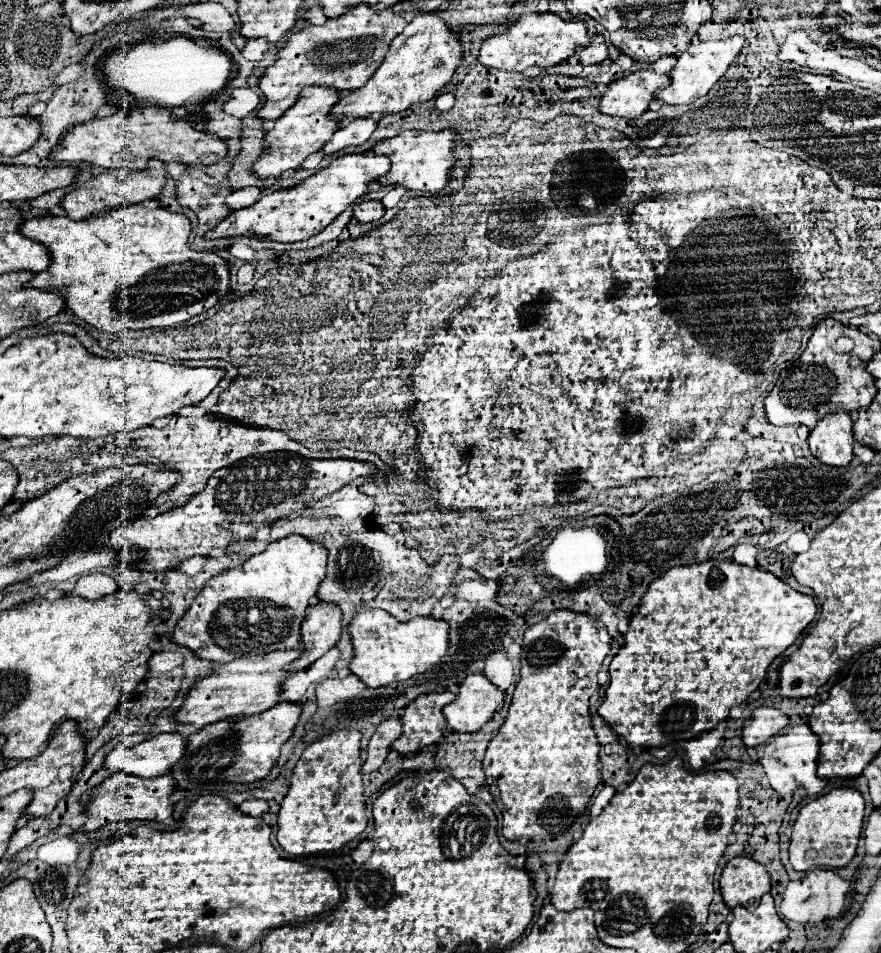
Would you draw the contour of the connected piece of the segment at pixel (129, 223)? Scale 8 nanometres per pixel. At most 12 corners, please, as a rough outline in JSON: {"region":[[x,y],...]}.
{"region":[[120,206],[22,234],[102,332],[178,326],[228,294],[190,220]]}

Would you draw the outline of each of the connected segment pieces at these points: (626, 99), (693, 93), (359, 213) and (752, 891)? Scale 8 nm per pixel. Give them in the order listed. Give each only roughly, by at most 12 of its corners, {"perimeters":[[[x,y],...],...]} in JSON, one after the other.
{"perimeters":[[[636,70],[608,84],[598,110],[638,118],[668,86],[666,76]],[[742,36],[690,44],[656,90],[668,106],[708,94],[740,54]],[[370,200],[354,206],[358,222],[374,222],[384,216],[382,202]],[[732,858],[720,892],[748,908],[770,892],[770,874],[752,858]]]}

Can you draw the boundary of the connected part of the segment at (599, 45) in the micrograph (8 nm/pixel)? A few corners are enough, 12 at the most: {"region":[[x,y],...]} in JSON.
{"region":[[598,36],[588,48],[578,48],[580,64],[600,64],[608,58],[608,46]]}

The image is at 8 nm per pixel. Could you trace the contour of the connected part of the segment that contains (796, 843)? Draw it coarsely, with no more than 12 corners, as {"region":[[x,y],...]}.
{"region":[[836,788],[802,806],[794,870],[842,868],[858,846],[864,798]]}

